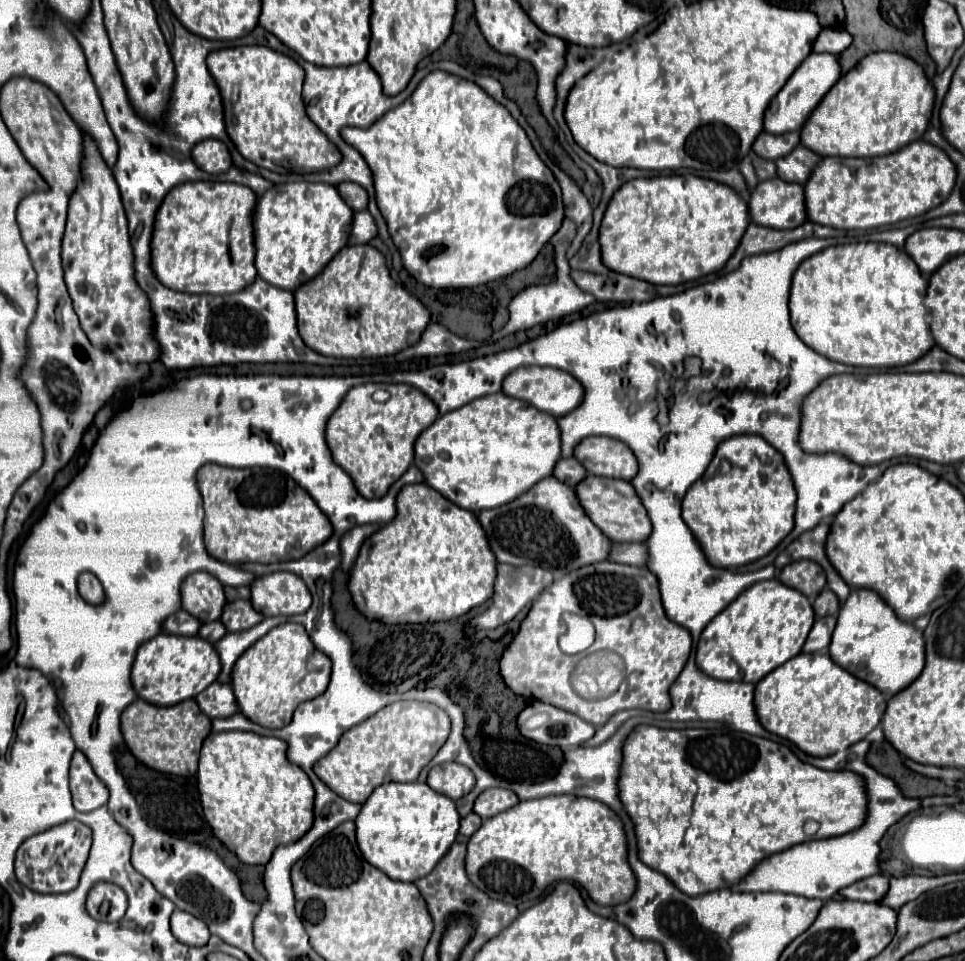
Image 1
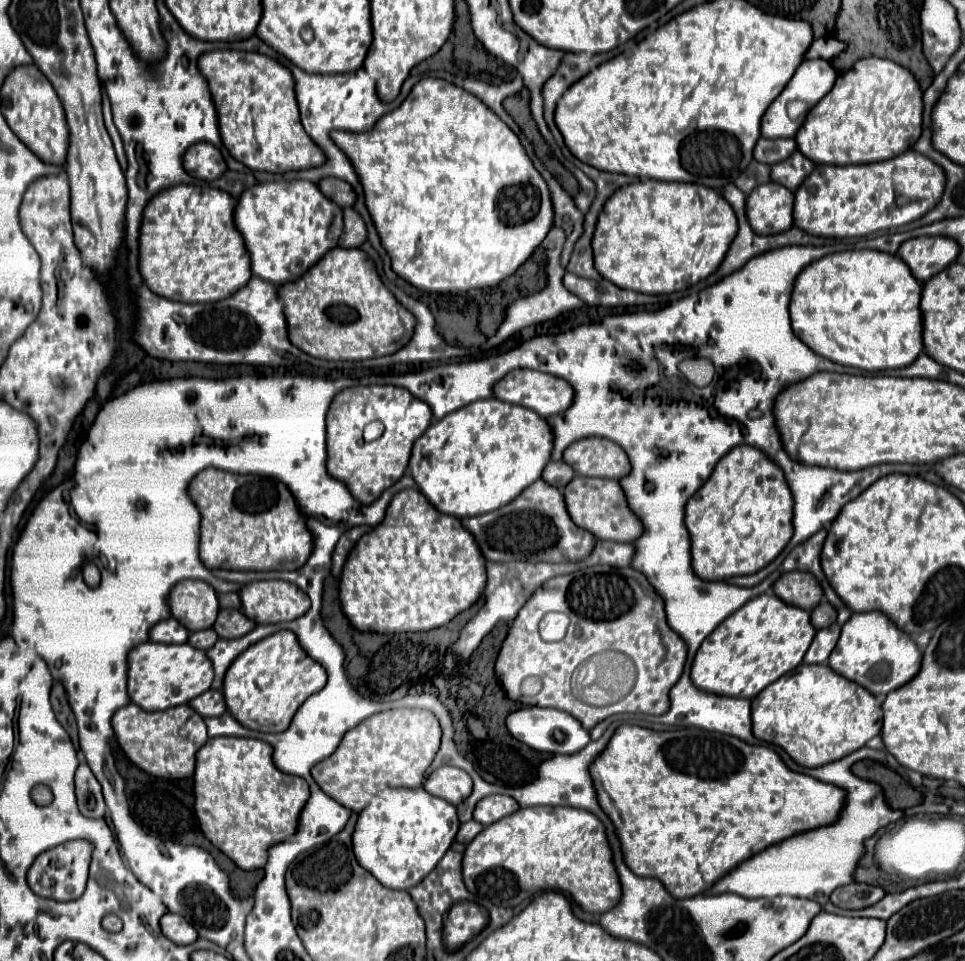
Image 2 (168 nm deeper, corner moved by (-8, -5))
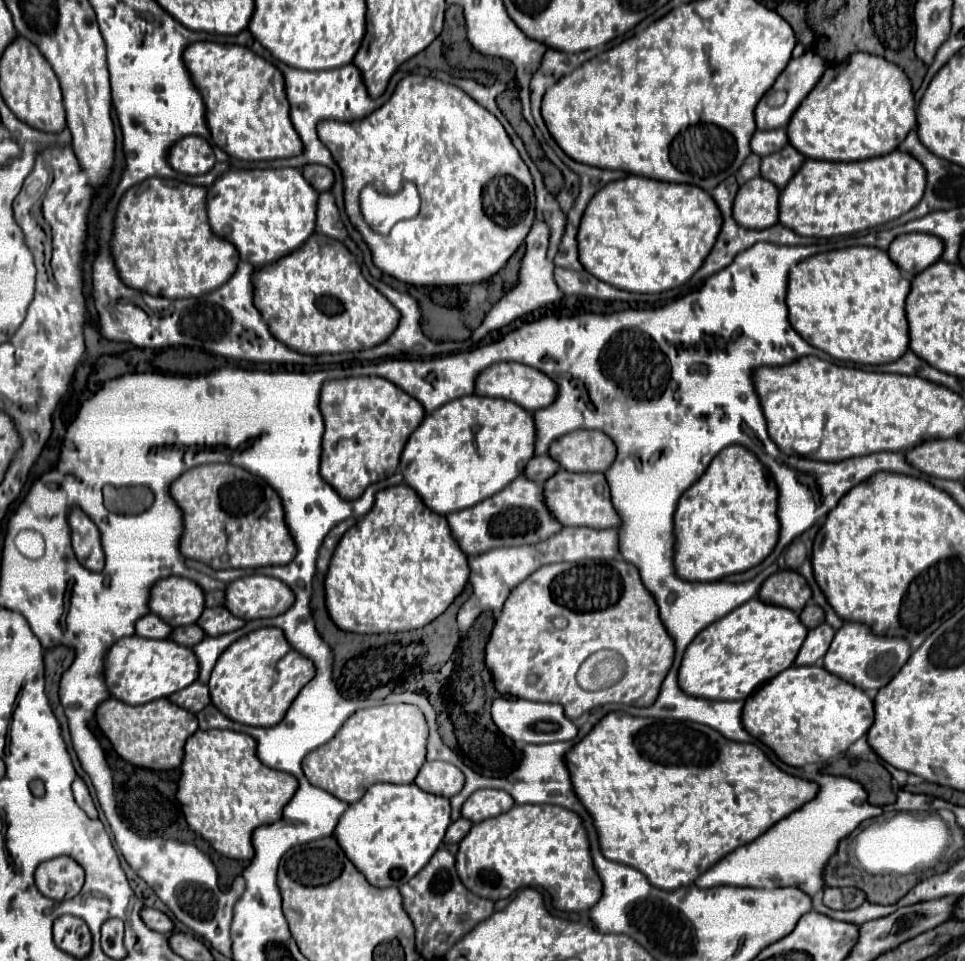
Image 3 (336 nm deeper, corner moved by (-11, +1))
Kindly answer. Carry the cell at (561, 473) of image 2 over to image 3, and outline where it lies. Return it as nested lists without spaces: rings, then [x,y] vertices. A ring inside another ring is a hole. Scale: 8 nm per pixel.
[[[540,455],[530,459],[530,463],[524,469],[524,475],[536,483],[546,483],[548,477],[552,477],[552,473],[556,473],[558,469],[558,461],[554,461],[550,455]]]

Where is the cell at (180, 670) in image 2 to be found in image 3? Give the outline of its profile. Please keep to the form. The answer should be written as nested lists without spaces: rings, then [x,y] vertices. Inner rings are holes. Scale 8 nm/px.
[[[138,635],[124,637],[112,645],[110,653],[106,655],[106,683],[112,697],[128,703],[128,705],[144,705],[162,697],[170,697],[172,693],[192,685],[198,679],[198,661],[190,647],[182,647],[170,639],[144,639]]]

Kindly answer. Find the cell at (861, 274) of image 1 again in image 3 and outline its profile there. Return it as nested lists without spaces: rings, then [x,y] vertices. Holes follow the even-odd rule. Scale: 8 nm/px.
[[[846,247],[846,249],[836,249],[836,251],[826,251],[812,255],[798,265],[790,269],[790,281],[788,281],[788,295],[786,295],[786,305],[788,305],[788,319],[792,327],[816,349],[826,351],[828,355],[840,359],[840,361],[852,361],[852,363],[864,363],[864,365],[884,365],[900,359],[908,349],[906,349],[906,313],[902,313],[902,305],[906,305],[906,293],[910,293],[910,281],[902,277],[898,265],[890,261],[888,253],[878,249],[878,247]]]

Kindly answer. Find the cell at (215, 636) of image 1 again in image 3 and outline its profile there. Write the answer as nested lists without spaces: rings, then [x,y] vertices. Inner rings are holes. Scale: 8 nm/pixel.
[[[190,625],[190,627],[176,627],[170,637],[180,645],[194,647],[206,637],[206,633],[202,633],[202,629],[198,629],[198,625]]]

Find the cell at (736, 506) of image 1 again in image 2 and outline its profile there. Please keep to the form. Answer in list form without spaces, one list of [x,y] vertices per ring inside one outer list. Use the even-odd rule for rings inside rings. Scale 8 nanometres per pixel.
[[[739,445],[719,459],[711,477],[685,505],[685,527],[691,537],[691,565],[699,579],[721,581],[735,575],[753,575],[769,565],[789,543],[793,535],[793,495],[787,487],[783,471],[749,445]]]

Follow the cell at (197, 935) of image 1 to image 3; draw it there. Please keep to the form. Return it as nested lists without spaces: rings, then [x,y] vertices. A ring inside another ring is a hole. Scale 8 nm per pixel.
[[[144,909],[142,919],[146,925],[150,925],[150,929],[154,929],[158,933],[168,933],[174,929],[174,921],[166,913],[156,911],[156,909]]]

